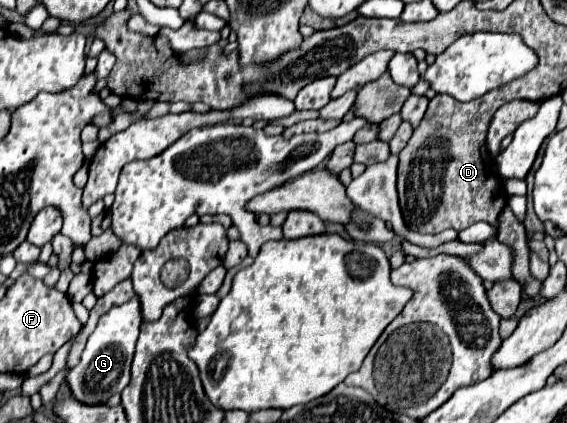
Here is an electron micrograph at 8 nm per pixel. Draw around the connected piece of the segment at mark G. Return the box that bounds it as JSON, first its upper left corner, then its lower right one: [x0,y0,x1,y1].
[66,298,140,406]

